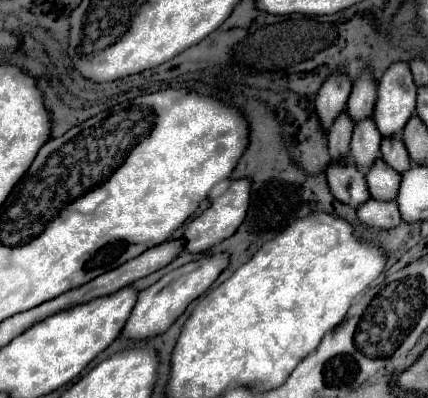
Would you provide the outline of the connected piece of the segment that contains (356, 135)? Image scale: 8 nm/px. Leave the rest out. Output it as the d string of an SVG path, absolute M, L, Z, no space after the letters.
M369 116L365 120L359 120L359 124L355 124L349 158L357 164L357 168L367 170L375 162L375 158L381 154L379 152L381 138L383 136L377 130L377 124L375 124L373 116Z

